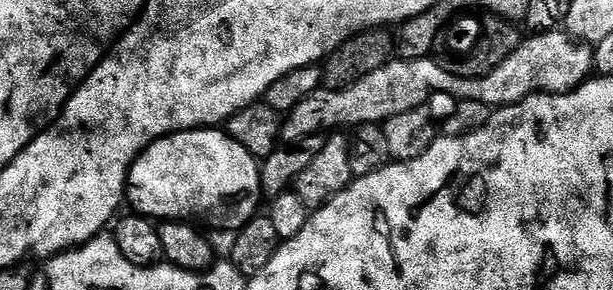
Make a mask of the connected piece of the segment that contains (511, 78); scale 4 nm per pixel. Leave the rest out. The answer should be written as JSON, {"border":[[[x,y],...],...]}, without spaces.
{"border":[[[556,29],[532,34],[524,38],[519,48],[493,73],[483,79],[466,79],[453,73],[445,73],[434,58],[400,59],[386,63],[381,69],[369,73],[357,85],[340,91],[320,89],[309,93],[301,105],[286,112],[281,123],[281,139],[290,145],[310,135],[320,132],[331,133],[336,129],[354,129],[362,123],[386,123],[389,117],[397,113],[409,113],[409,109],[424,106],[431,94],[452,95],[452,100],[472,99],[487,103],[493,109],[507,107],[510,103],[520,103],[525,97],[540,93],[558,93],[571,91],[586,83],[595,65],[594,50],[578,39],[572,39],[566,30]]]}

